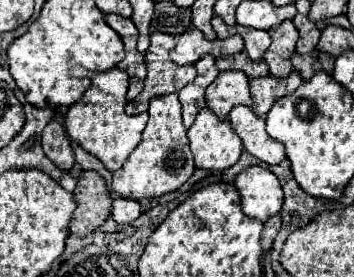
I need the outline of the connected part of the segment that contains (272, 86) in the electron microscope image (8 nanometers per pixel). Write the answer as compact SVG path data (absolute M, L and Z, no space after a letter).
M291 72L287 78L275 78L275 76L265 76L265 78L255 78L251 80L251 98L253 98L253 104L251 104L251 110L265 118L267 112L271 110L273 102L277 98L283 98L291 92L295 92L299 86L301 86L301 76L297 72Z

